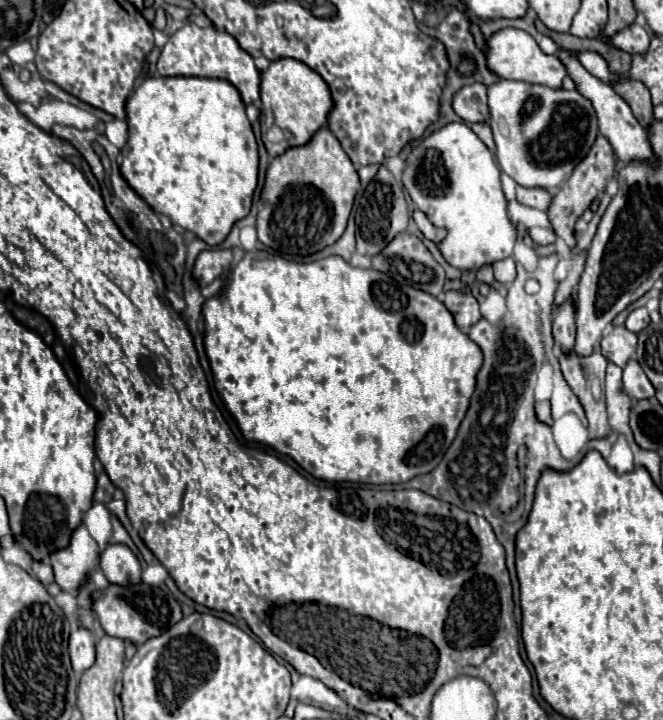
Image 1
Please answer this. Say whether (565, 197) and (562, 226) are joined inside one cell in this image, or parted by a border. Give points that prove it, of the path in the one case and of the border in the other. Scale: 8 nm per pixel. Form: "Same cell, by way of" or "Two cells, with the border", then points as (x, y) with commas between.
Same cell, by way of (559, 211)

